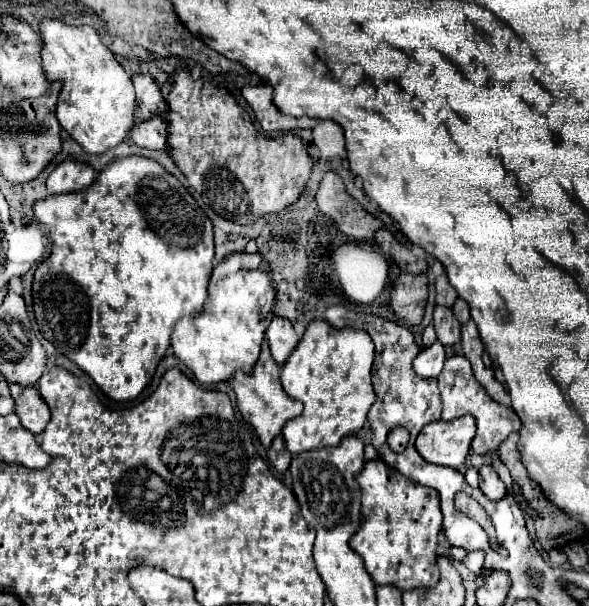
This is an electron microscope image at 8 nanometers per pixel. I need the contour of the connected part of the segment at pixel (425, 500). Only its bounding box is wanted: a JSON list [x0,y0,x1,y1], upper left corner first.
[350,458,442,590]

